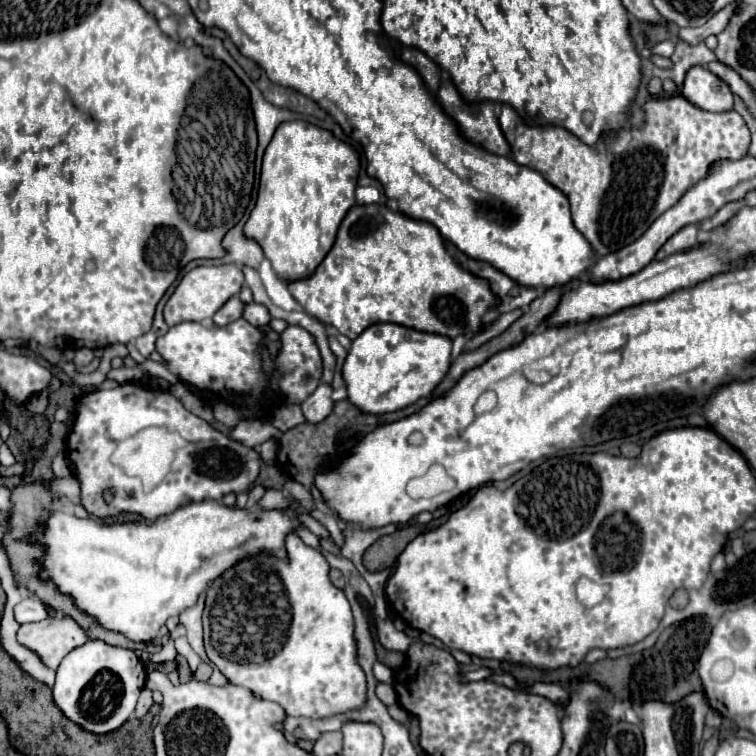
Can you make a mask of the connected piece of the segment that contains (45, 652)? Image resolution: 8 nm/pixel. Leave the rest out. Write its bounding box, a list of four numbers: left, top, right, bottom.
[17,613,87,669]

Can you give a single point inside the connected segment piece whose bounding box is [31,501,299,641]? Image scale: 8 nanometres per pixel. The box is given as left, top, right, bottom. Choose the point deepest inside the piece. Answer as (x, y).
(131, 577)

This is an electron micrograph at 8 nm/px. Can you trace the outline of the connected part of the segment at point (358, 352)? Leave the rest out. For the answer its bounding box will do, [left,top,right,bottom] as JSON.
[343,323,453,413]

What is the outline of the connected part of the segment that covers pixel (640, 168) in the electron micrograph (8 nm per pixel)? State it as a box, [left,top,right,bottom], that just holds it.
[499,95,749,257]

